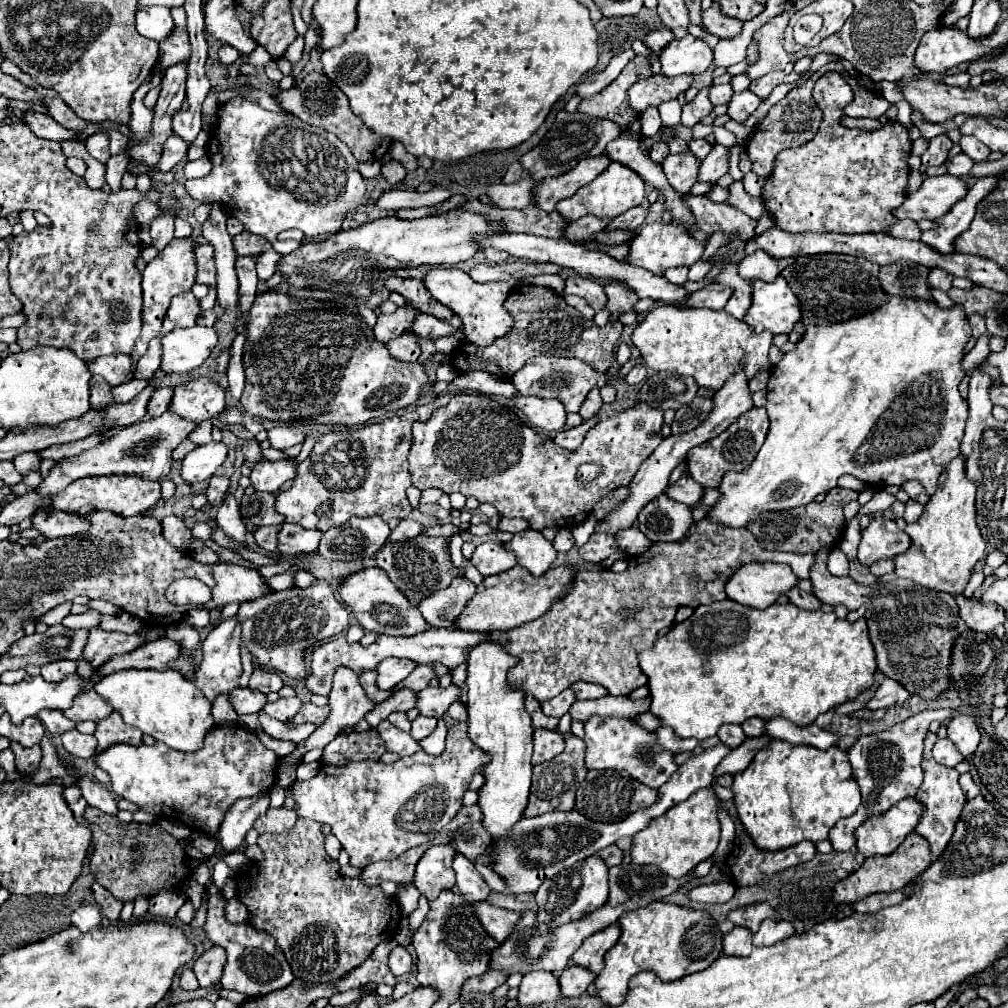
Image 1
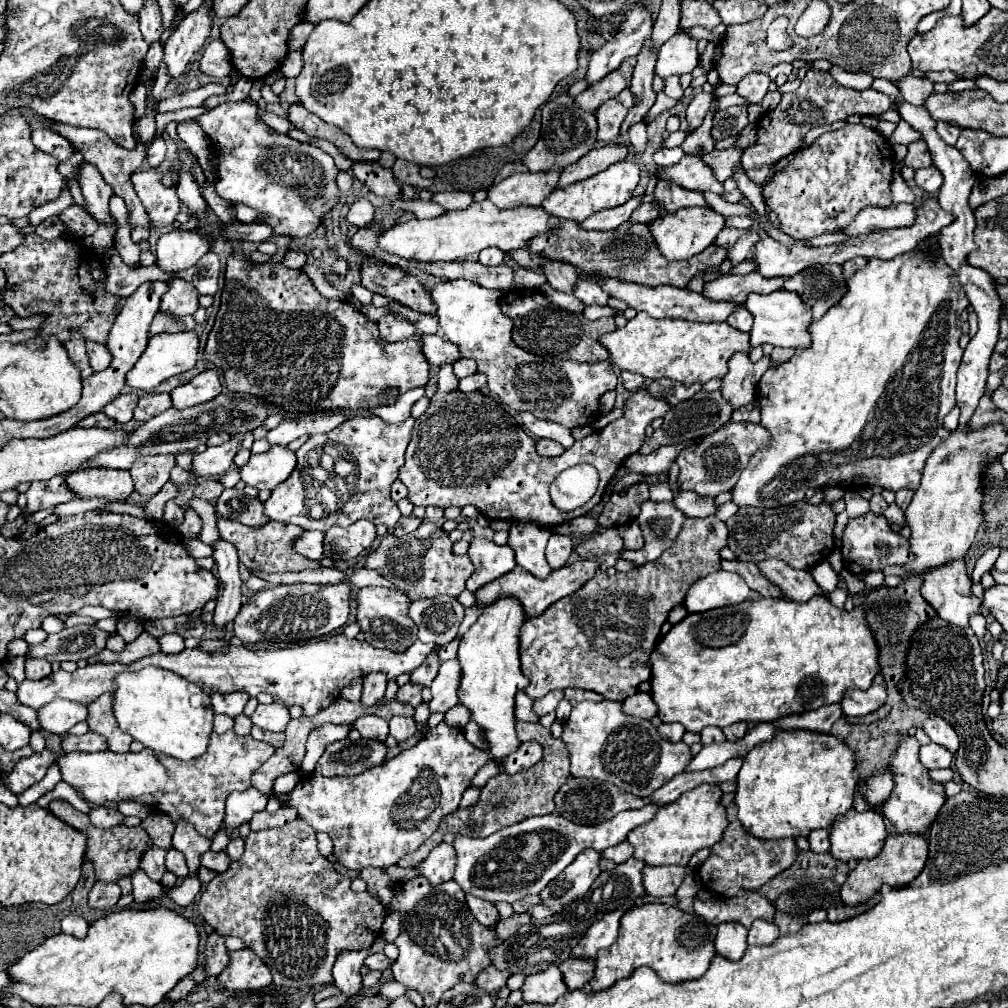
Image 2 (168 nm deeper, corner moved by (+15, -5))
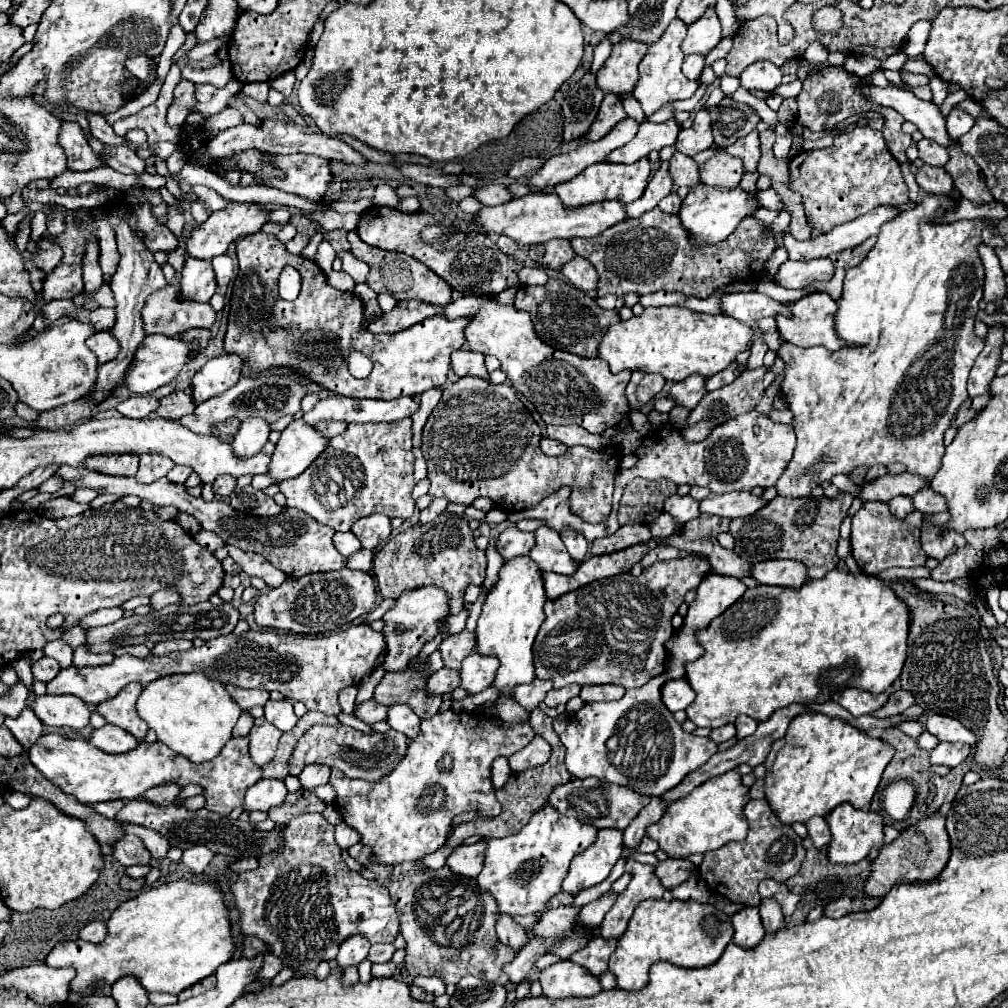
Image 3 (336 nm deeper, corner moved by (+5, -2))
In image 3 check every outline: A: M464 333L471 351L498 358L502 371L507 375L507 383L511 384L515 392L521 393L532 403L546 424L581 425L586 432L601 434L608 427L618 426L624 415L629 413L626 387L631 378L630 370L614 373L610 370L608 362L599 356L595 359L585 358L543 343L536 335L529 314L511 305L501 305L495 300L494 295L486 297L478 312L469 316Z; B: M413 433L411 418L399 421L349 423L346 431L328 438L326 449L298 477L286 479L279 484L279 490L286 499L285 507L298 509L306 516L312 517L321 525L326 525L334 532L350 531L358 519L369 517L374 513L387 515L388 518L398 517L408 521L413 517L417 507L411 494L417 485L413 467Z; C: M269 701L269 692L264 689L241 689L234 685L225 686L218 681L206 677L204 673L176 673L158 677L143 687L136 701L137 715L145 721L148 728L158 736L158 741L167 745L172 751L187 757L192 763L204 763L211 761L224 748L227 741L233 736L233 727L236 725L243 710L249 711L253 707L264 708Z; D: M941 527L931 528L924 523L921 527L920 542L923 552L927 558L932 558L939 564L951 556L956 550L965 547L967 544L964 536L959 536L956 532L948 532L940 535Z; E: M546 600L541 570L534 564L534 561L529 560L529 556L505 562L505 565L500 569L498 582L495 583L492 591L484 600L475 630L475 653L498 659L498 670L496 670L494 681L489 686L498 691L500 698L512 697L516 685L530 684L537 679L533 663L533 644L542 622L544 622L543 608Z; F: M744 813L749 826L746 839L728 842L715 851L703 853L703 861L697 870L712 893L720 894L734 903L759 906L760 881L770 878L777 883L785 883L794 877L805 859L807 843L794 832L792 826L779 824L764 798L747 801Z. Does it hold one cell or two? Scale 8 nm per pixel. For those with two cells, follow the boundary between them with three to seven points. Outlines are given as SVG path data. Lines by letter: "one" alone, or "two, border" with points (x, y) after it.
A: one
B: one
C: two, border (225, 686), (229, 696), (242, 710)
D: one
E: one
F: one

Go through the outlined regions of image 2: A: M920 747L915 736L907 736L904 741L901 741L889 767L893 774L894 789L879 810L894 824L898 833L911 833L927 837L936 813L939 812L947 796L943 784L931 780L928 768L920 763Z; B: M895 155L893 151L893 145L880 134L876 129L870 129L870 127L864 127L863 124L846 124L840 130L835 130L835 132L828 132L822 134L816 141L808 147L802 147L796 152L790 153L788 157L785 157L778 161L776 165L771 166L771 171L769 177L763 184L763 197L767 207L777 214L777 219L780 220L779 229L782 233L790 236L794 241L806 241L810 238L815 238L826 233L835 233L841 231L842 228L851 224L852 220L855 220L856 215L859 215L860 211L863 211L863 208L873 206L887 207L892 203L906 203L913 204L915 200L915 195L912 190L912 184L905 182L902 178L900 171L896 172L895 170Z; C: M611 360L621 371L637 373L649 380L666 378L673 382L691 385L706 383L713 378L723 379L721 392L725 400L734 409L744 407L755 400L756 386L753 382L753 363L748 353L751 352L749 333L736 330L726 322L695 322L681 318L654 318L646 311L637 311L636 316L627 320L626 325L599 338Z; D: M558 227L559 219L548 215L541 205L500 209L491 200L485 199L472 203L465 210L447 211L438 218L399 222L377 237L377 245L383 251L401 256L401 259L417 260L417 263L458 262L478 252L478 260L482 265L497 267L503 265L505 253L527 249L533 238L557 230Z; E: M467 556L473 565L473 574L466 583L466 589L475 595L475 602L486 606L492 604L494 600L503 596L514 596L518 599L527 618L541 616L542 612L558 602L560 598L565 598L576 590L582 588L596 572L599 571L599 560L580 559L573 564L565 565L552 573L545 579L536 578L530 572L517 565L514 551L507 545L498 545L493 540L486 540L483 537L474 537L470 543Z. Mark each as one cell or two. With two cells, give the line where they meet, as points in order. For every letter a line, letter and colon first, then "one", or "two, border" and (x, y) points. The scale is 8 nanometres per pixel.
A: one
B: two, border (893, 170), (890, 183), (890, 194), (893, 202)
C: two, border (747, 353), (737, 351), (727, 361), (726, 372), (723, 378)
D: two, border (478, 252), (484, 247), (489, 246), (499, 247), (505, 252)
E: two, border (516, 564), (506, 573), (483, 585), (475, 594)

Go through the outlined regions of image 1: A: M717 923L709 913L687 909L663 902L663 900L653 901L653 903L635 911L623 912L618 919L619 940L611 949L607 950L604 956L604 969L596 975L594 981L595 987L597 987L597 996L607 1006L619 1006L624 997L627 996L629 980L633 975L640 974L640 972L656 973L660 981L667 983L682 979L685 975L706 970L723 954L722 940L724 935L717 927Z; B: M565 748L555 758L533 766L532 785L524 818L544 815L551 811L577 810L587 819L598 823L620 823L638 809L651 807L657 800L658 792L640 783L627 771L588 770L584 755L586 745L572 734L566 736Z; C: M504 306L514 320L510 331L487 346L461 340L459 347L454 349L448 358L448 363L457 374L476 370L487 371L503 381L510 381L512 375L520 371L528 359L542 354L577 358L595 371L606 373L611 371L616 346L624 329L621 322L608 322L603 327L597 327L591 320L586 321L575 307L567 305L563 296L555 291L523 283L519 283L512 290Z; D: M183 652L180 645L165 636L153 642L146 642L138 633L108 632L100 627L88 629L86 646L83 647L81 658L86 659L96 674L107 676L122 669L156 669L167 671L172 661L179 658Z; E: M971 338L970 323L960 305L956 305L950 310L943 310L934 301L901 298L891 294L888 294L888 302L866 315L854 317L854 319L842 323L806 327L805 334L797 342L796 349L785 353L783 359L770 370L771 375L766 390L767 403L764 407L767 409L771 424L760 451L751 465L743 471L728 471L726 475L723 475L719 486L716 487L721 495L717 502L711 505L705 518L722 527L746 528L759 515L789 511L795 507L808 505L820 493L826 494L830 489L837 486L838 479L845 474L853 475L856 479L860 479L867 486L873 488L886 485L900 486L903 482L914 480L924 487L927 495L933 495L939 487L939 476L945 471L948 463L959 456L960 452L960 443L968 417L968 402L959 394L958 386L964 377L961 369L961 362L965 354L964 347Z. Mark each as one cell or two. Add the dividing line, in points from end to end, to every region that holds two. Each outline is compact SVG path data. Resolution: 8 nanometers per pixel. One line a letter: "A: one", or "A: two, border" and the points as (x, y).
A: one
B: two, border (588, 770), (576, 788), (574, 809)
C: one
D: two, border (145, 641), (141, 646), (136, 646), (129, 652), (113, 654), (96, 670)
E: one

